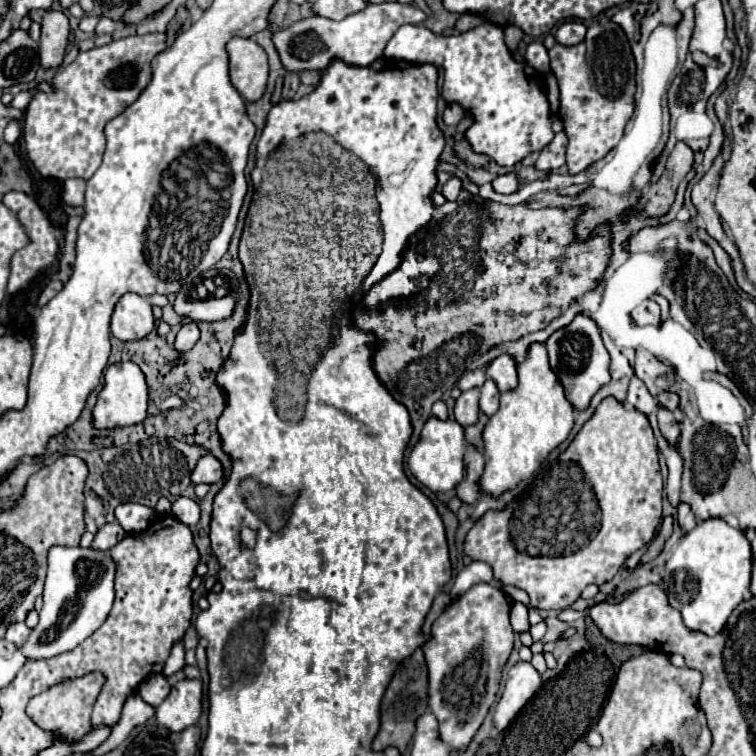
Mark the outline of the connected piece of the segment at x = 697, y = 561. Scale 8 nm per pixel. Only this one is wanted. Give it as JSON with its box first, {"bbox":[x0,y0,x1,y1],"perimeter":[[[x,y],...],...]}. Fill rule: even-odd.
{"bbox":[662,519,752,635],"perimeter":[[[706,519],[680,539],[676,551],[666,561],[662,587],[670,605],[682,613],[688,629],[716,635],[734,607],[750,597],[750,573],[752,551],[746,535],[722,519]]]}

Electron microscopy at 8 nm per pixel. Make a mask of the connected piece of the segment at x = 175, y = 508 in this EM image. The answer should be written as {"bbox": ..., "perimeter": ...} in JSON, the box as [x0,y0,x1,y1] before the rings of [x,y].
{"bbox":[172,497,200,525],"perimeter":[[[178,497],[172,503],[172,513],[186,525],[196,525],[200,519],[200,507],[194,499],[186,499],[186,497]]]}

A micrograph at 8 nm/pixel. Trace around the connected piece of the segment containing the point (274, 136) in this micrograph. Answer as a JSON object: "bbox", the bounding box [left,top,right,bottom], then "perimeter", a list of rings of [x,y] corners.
{"bbox":[252,57,444,287],"perimeter":[[[380,57],[368,67],[358,67],[336,59],[322,71],[322,79],[312,93],[304,95],[300,101],[282,101],[270,109],[266,127],[258,139],[258,163],[252,171],[254,187],[260,183],[262,169],[276,147],[300,135],[318,131],[336,139],[336,143],[340,143],[346,151],[352,151],[362,163],[368,165],[368,171],[376,177],[376,201],[380,205],[380,225],[384,233],[384,247],[380,247],[382,253],[376,255],[376,263],[372,263],[372,271],[368,271],[368,287],[400,265],[400,251],[404,251],[406,239],[432,219],[434,205],[430,195],[436,187],[436,165],[444,149],[444,137],[436,125],[437,81],[438,69],[430,63],[416,65],[410,61]]]}

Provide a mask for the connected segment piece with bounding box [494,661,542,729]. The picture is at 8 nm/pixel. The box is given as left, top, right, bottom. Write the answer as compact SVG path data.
M518 661L508 671L506 689L498 703L494 725L498 729L506 729L510 721L518 715L518 711L524 707L524 703L528 703L528 699L538 691L540 685L542 685L542 675L532 667L532 663Z

